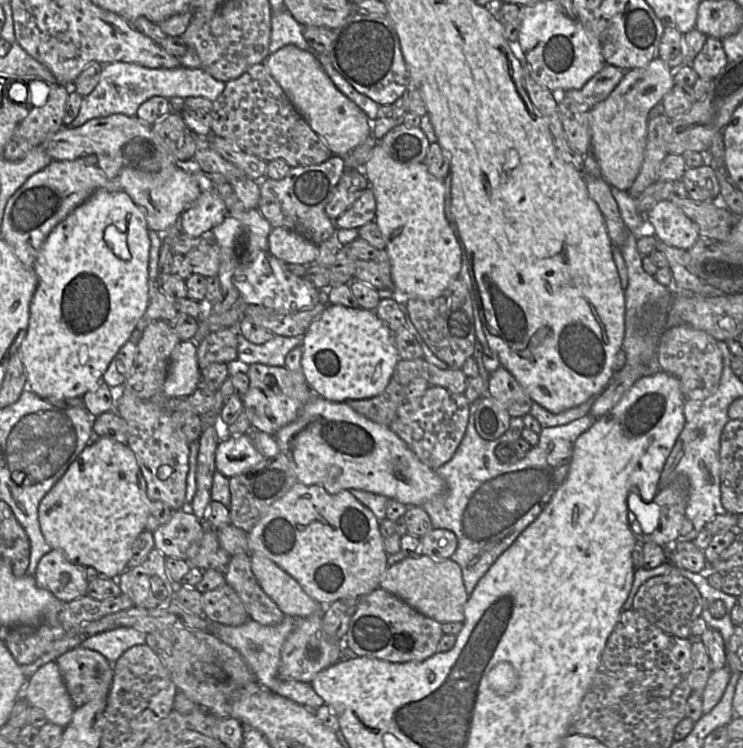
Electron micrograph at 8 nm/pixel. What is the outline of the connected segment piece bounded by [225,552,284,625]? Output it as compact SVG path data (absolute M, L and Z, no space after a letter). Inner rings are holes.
M250 552L231 556L225 579L238 594L251 619L262 625L276 625L282 622L284 613L265 594L252 572Z

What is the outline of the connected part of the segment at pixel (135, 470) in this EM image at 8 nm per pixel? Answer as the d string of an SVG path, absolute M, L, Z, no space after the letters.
M93 437L41 500L38 519L41 532L52 549L61 551L74 564L93 567L102 577L117 579L128 568L136 538L146 529L151 502L146 481L130 447L109 437Z

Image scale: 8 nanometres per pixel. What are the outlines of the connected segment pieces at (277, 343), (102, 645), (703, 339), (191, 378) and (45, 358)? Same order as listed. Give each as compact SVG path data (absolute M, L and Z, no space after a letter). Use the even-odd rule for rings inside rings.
M239 333L237 365L247 367L253 363L261 363L268 366L286 367L286 355L302 343L301 336L274 335L271 340L263 344L254 344Z
M120 627L99 632L84 640L79 646L99 652L108 662L114 664L126 650L144 644L146 634L134 628Z
M685 324L667 329L658 342L658 361L662 371L679 380L685 399L704 400L717 391L723 357L717 340L710 334Z
M194 340L180 341L175 347L163 386L167 398L187 397L202 382L202 372L198 365L197 343Z
M104 189L97 190L83 204L74 209L62 222L60 222L45 239L39 254L32 266L38 284L30 303L29 324L25 338L23 339L19 353L21 361L27 373L27 388L42 399L48 398L75 398L83 397L86 392L94 390L102 381L109 364L118 353L120 348L130 340L132 332L139 328L143 331L142 318L149 305L149 258L151 240L149 228L146 222L146 209L135 204L125 192L109 192ZM114 225L119 231L127 234L128 249L131 254L129 261L118 258L104 239L104 231L107 226Z

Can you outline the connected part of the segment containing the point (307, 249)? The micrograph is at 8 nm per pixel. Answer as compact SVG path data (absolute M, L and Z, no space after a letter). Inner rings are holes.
M284 227L272 228L268 245L269 252L285 264L310 266L319 253L319 245Z

